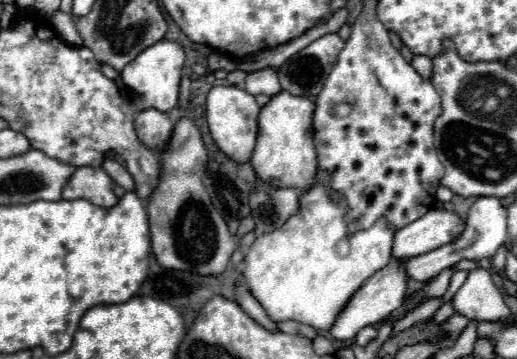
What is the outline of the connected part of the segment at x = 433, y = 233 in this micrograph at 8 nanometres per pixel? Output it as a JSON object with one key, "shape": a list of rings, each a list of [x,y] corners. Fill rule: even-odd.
{"shape":[[[431,208],[419,220],[399,228],[393,240],[395,258],[413,258],[427,254],[443,244],[449,244],[465,228],[463,218],[457,212],[445,208]]]}

